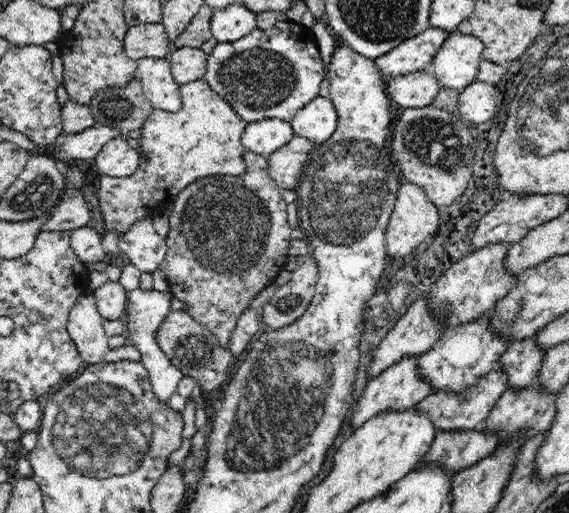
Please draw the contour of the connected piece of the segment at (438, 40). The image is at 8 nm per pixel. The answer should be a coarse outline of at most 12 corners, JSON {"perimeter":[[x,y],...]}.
{"perimeter":[[428,28],[376,59],[385,77],[428,69],[452,33]]}

